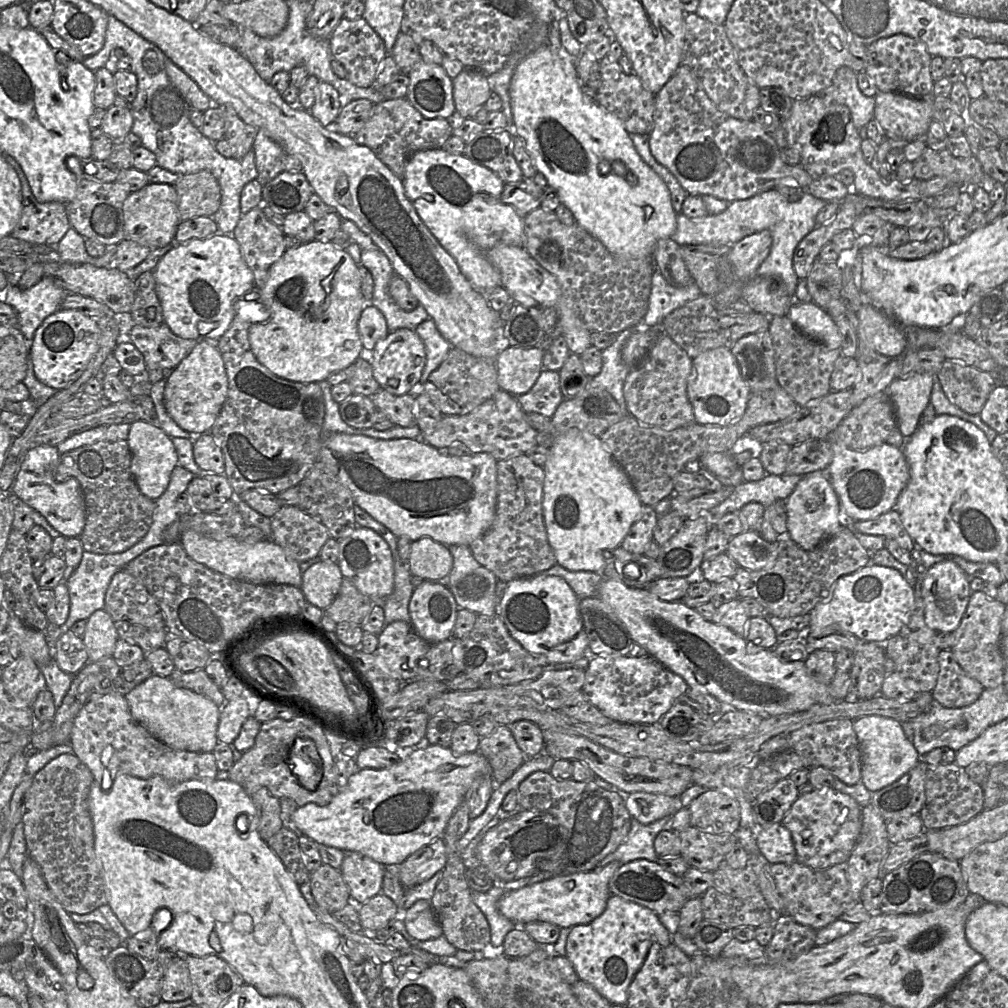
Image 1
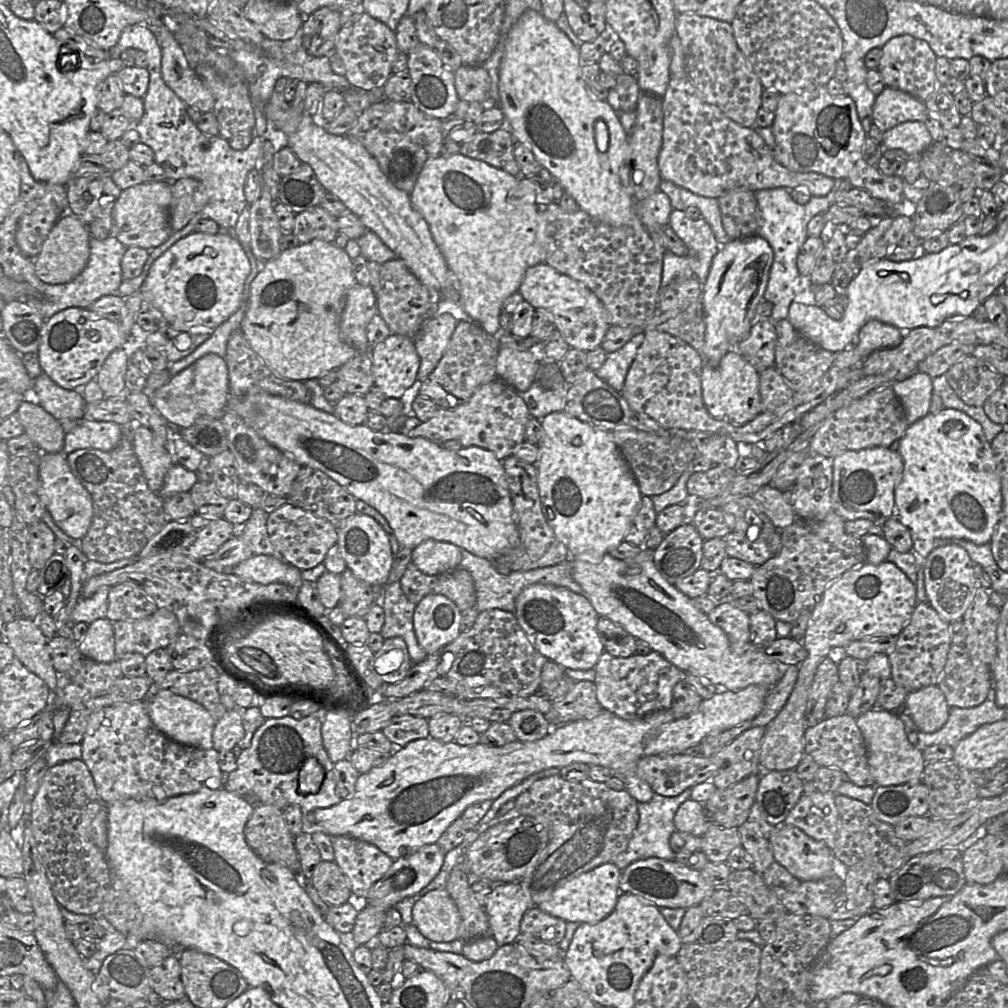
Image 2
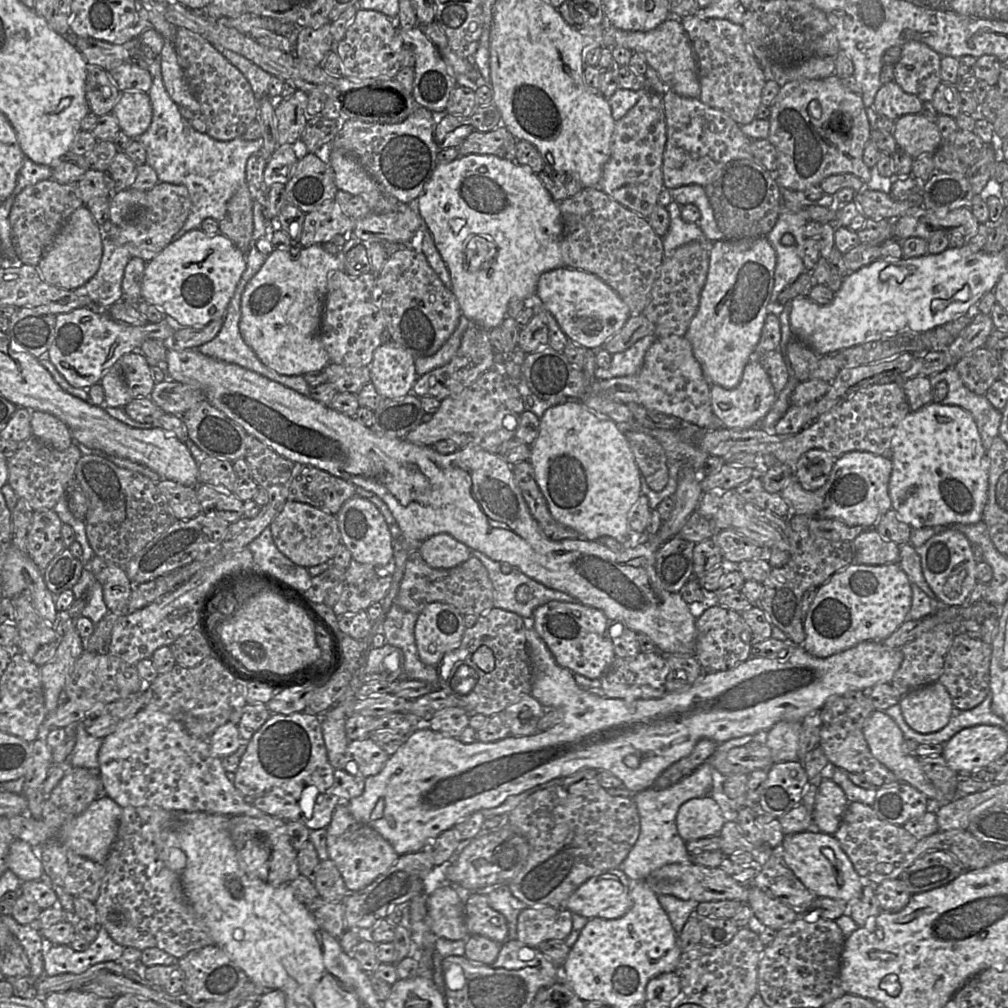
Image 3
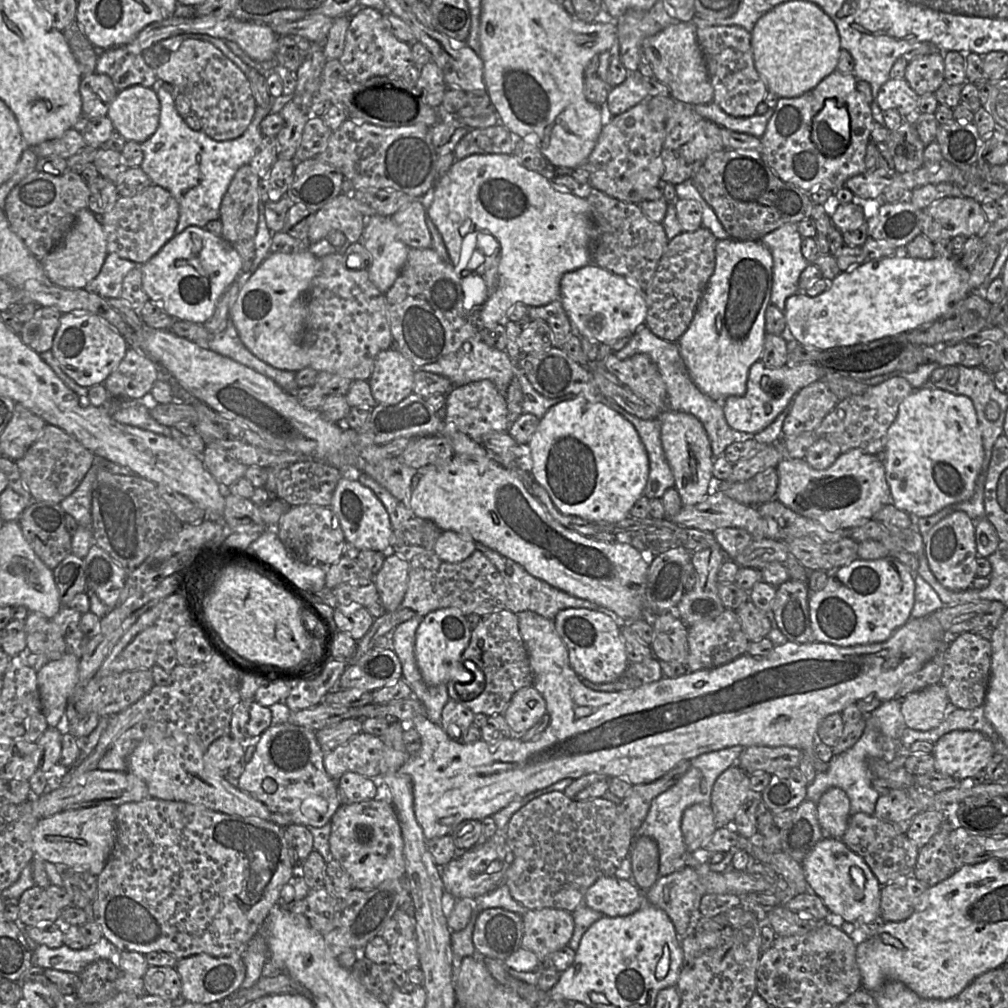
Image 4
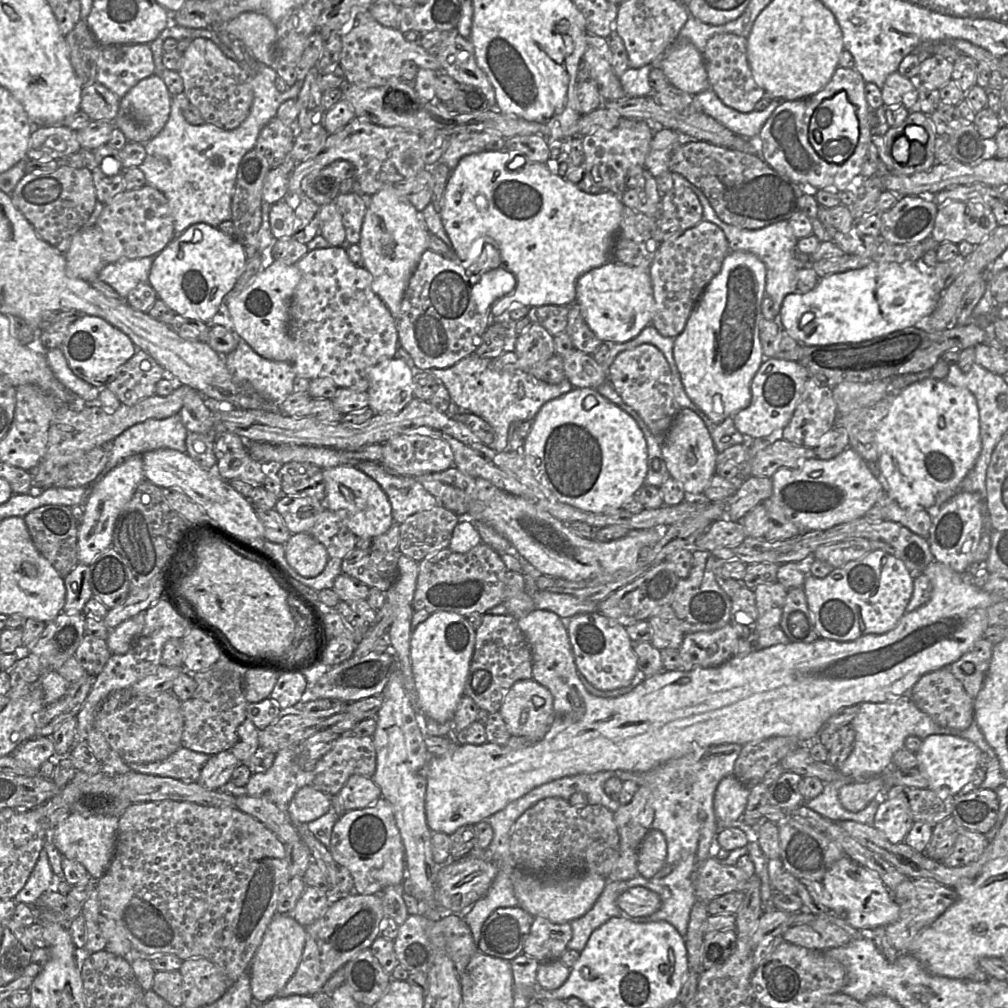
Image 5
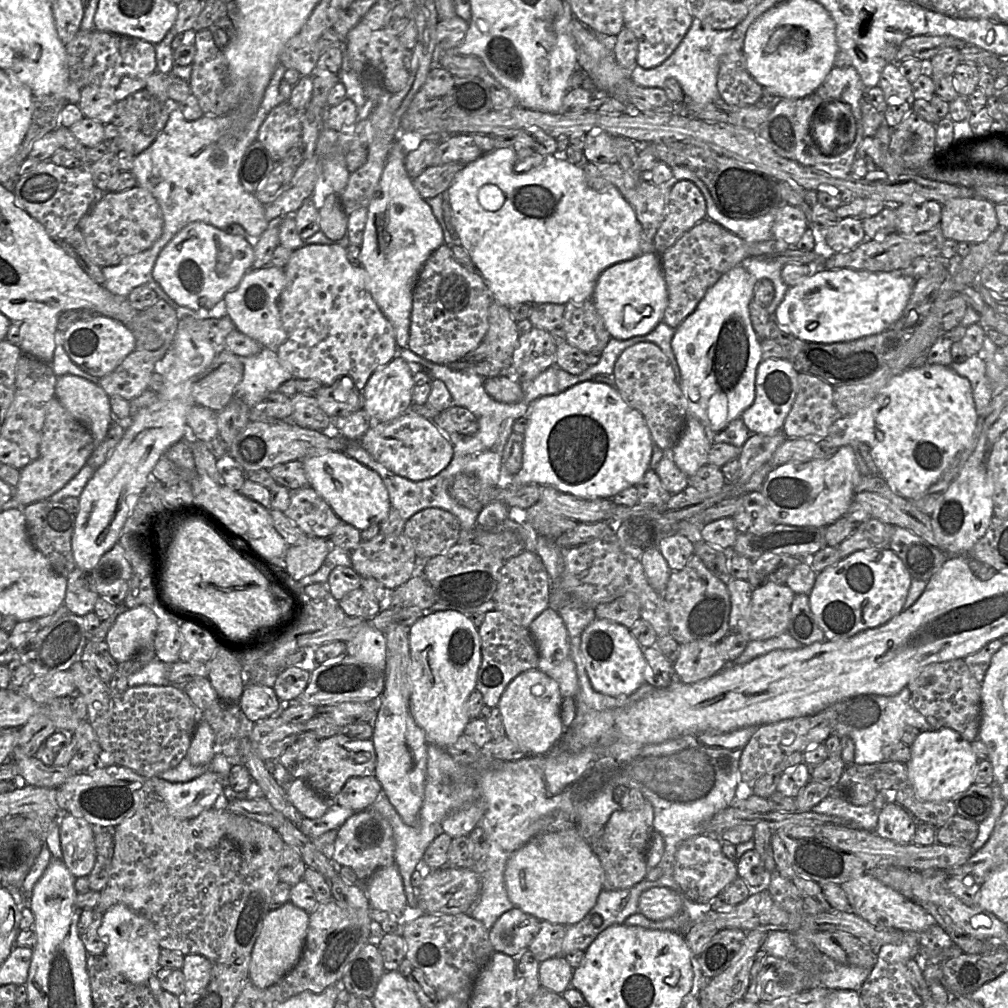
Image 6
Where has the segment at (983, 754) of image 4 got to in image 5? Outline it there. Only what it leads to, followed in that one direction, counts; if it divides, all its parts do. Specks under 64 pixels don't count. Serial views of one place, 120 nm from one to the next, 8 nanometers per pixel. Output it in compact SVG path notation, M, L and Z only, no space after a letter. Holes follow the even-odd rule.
M931 734L922 740L916 752L917 768L926 777L928 787L939 793L957 795L971 781L978 767L981 750L971 741L956 735Z

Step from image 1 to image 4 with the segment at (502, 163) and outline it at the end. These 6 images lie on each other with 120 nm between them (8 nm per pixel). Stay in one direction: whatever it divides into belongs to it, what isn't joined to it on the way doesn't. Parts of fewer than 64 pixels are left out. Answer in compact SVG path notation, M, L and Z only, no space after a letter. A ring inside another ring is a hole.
M501 124L488 128L472 128L456 145L453 155L459 161L472 154L507 154L515 149L516 140Z

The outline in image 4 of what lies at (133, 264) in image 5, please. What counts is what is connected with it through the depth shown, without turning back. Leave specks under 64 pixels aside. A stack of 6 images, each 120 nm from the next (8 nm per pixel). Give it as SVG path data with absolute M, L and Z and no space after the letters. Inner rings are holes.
M108 253L99 274L88 283L85 290L104 299L120 298L125 276L131 269L141 265L116 253Z

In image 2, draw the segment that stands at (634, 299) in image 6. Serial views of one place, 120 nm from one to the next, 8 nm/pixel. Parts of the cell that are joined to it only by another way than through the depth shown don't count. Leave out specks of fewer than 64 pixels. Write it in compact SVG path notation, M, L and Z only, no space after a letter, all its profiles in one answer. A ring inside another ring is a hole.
M546 263L534 265L526 270L518 292L535 309L548 313L555 329L561 333L570 348L587 353L599 347L611 326L602 302L585 284L558 272Z

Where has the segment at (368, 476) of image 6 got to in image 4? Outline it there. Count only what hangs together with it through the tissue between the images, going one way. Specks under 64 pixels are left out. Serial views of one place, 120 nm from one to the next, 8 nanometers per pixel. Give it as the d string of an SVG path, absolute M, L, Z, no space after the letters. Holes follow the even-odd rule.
M344 472L344 476L339 480L330 508L337 516L348 544L360 551L390 551L394 531L386 508L370 488L362 485L357 478L349 475L349 472Z

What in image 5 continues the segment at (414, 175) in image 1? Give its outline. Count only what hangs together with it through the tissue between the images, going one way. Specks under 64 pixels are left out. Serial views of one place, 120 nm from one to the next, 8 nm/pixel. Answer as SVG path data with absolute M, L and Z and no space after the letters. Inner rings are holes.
M501 150L485 151L462 157L457 166L450 173L450 177L444 191L443 205L439 212L443 227L452 243L452 248L457 258L464 260L467 256L467 254L464 254L463 252L462 242L465 243L466 247L470 247L471 243L478 236L488 236L497 244L501 261L501 265L499 267L504 268L504 270L508 273L502 275L502 285L499 289L503 289L504 294L492 305L492 321L493 318L505 318L509 309L513 308L515 305L525 305L528 307L548 304L571 306L573 303L576 303L576 282L578 278L582 274L594 268L600 267L612 260L612 251L625 207L620 196L610 191L602 190L600 193L589 194L579 190L565 177L552 173L547 166L547 163L526 163L520 169L511 171L508 169L507 164L514 160L517 155L518 153L516 151Z

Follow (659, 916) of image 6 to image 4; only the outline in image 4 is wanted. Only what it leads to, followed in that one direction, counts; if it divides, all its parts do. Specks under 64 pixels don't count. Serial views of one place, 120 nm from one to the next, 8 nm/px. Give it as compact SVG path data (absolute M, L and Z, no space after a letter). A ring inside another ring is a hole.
M606 876L587 889L584 904L605 916L626 916L643 905L643 894L630 880Z

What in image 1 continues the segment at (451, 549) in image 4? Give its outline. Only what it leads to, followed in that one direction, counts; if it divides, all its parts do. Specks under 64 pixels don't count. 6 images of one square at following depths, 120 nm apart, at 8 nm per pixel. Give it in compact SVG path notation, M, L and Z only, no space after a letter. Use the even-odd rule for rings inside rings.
M424 537L412 542L407 564L415 579L445 581L452 570L453 557L448 546Z

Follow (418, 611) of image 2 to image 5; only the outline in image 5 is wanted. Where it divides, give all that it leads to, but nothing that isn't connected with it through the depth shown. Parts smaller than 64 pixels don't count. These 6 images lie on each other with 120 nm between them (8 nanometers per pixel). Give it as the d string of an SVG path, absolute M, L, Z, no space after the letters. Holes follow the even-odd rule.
M446 611L431 614L412 631L410 658L418 705L424 715L438 723L451 722L464 695L475 636L476 630L467 618Z

